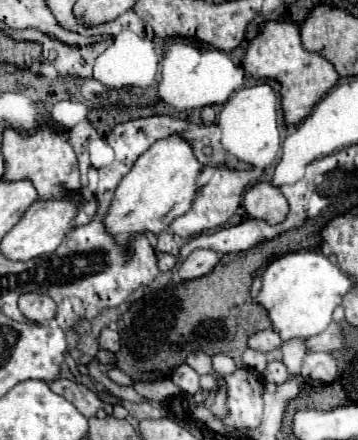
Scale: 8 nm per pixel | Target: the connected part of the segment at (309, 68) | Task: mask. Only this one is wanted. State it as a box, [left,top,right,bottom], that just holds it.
[243,21,339,125]

